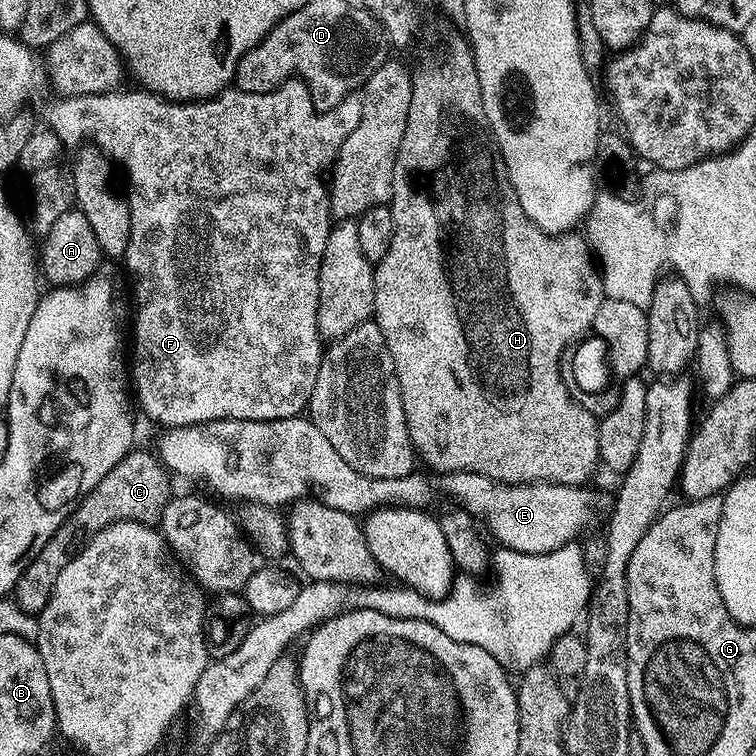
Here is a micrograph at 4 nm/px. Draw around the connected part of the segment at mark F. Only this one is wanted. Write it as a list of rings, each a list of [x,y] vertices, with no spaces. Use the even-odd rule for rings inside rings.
[[[295,78],[288,81],[280,88],[274,89],[266,94],[250,94],[239,90],[225,90],[211,100],[190,100],[181,102],[178,100],[166,100],[155,92],[104,92],[101,96],[66,96],[56,98],[56,101],[48,108],[47,127],[61,138],[67,136],[96,136],[95,147],[99,148],[103,155],[107,156],[113,165],[120,164],[124,176],[128,179],[128,213],[130,214],[130,242],[126,246],[122,257],[122,263],[128,267],[128,276],[132,279],[132,296],[136,299],[136,321],[132,324],[132,356],[130,352],[130,384],[134,389],[134,400],[140,408],[152,420],[164,424],[168,428],[186,428],[190,424],[206,424],[210,420],[281,420],[291,416],[299,416],[308,407],[308,400],[312,397],[316,375],[320,369],[320,357],[322,355],[322,337],[316,326],[316,315],[318,314],[318,290],[320,289],[320,267],[322,266],[322,254],[326,250],[326,238],[330,227],[330,173],[336,162],[336,156],[340,148],[350,138],[354,126],[362,118],[363,99],[355,95],[347,96],[334,110],[329,112],[318,112],[312,105],[312,96],[302,80]]]

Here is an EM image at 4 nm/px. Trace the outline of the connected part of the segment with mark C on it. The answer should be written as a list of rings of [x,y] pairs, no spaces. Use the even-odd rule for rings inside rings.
[[[133,450],[126,453],[122,462],[118,462],[118,466],[114,466],[114,470],[110,470],[110,474],[106,474],[106,478],[102,478],[102,482],[98,482],[98,486],[94,486],[94,490],[90,490],[90,494],[86,494],[80,501],[79,514],[73,515],[65,520],[62,526],[58,526],[50,542],[46,542],[40,553],[24,565],[24,573],[18,578],[14,589],[14,601],[17,607],[24,612],[39,614],[46,606],[54,590],[54,582],[58,582],[58,574],[62,574],[66,562],[77,556],[83,550],[85,543],[106,526],[123,520],[159,525],[168,501],[174,495],[174,489],[168,485],[170,476],[164,465],[151,451],[149,452]]]

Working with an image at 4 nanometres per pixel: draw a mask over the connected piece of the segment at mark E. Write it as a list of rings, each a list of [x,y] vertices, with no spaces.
[[[445,472],[439,477],[440,488],[453,501],[453,505],[459,506],[468,512],[477,521],[484,520],[488,532],[497,541],[499,547],[518,550],[524,554],[544,554],[550,550],[558,550],[563,544],[573,543],[583,528],[588,528],[596,520],[600,511],[606,508],[606,500],[596,492],[591,492],[588,486],[574,484],[550,484],[537,482],[535,484],[503,484],[501,480],[495,480],[482,474],[473,472]]]

